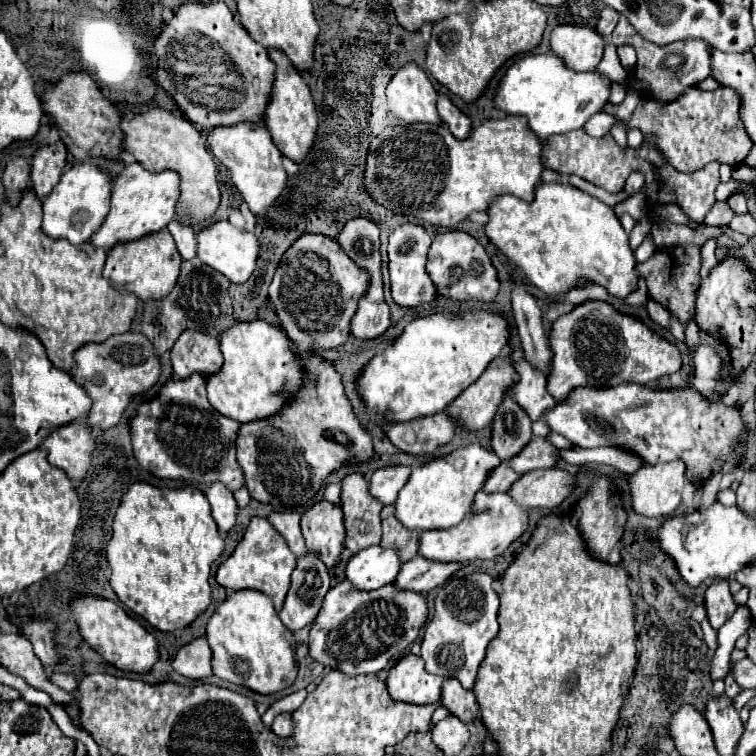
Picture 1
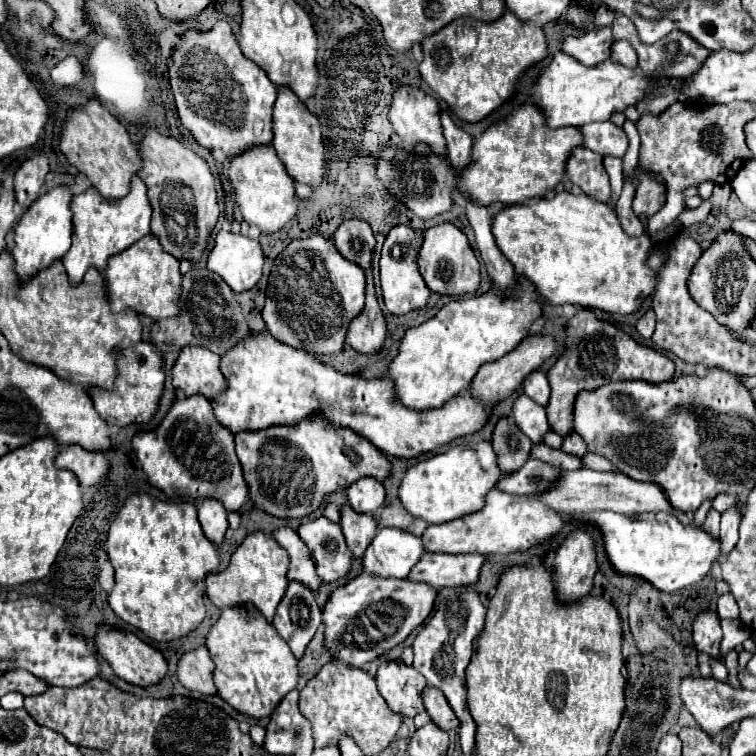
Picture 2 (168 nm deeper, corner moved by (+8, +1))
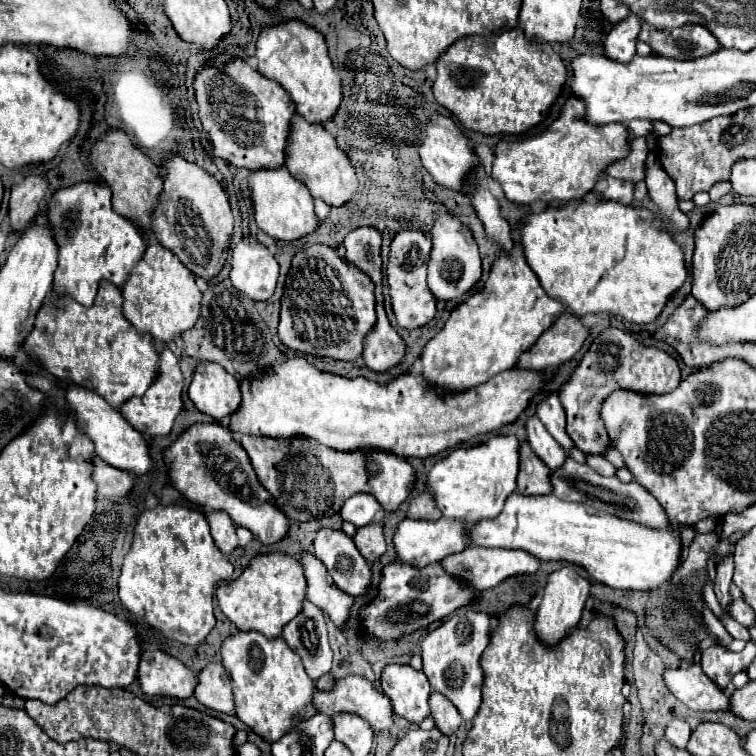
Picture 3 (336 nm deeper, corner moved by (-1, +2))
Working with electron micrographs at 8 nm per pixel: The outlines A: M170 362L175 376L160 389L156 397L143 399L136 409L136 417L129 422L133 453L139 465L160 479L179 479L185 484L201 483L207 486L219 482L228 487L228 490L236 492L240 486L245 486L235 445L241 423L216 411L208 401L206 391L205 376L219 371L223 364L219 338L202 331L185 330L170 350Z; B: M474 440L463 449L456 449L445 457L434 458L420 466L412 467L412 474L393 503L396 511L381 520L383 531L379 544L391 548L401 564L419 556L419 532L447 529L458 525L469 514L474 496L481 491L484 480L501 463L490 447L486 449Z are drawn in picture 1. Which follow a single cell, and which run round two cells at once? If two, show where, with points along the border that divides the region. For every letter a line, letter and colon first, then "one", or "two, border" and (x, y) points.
A: two, border (204, 376), (199, 372), (195, 372), (186, 378), (174, 377)
B: two, border (393, 515), (407, 528), (419, 531)

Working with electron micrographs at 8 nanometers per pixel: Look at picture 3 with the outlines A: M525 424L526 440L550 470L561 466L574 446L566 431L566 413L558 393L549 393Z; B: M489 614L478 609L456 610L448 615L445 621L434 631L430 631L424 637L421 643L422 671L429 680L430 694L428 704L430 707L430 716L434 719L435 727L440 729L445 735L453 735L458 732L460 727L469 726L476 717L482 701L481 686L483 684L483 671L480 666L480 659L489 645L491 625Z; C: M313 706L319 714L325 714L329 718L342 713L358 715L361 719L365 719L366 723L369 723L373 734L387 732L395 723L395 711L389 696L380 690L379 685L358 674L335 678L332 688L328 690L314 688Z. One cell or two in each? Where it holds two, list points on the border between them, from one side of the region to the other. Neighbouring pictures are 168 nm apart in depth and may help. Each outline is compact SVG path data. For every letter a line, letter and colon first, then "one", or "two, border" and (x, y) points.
A: two, border (536, 414), (540, 422), (560, 444), (560, 447), (567, 456)
B: two, border (432, 691), (440, 692), (456, 708), (464, 722)
C: one

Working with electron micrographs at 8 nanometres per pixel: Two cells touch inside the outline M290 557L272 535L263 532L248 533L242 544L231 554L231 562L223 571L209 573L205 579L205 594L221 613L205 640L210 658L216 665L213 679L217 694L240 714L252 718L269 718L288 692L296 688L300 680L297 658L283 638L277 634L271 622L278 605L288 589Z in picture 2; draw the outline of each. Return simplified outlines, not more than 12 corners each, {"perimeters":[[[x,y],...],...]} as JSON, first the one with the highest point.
{"perimeters":[[[248,533],[205,594],[218,609],[253,607],[271,623],[290,557]],[[253,607],[205,640],[217,694],[269,718],[300,680],[297,658]]]}

